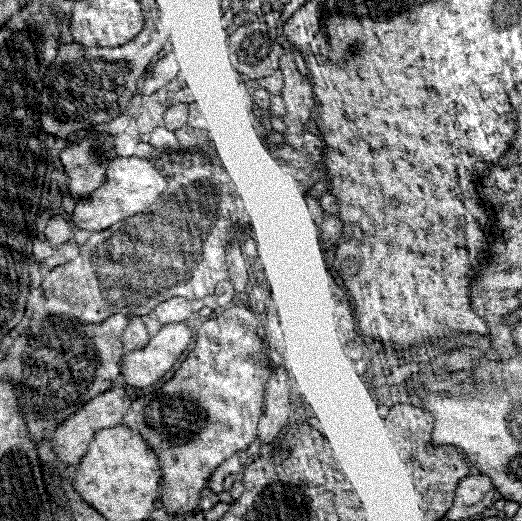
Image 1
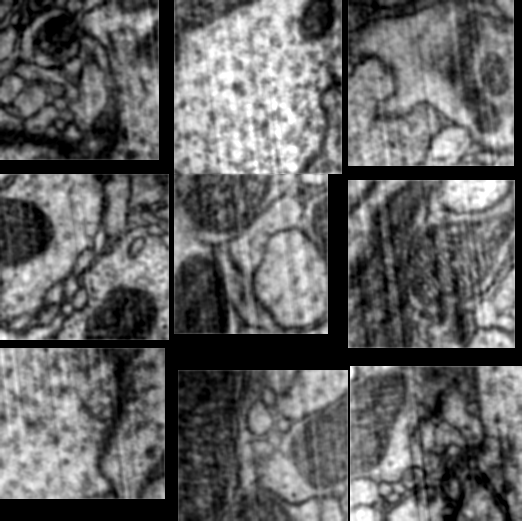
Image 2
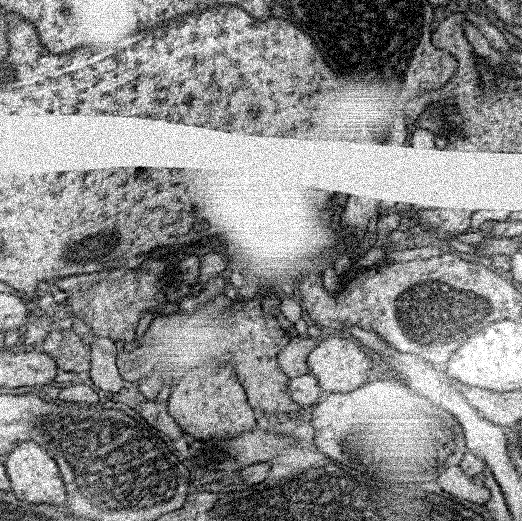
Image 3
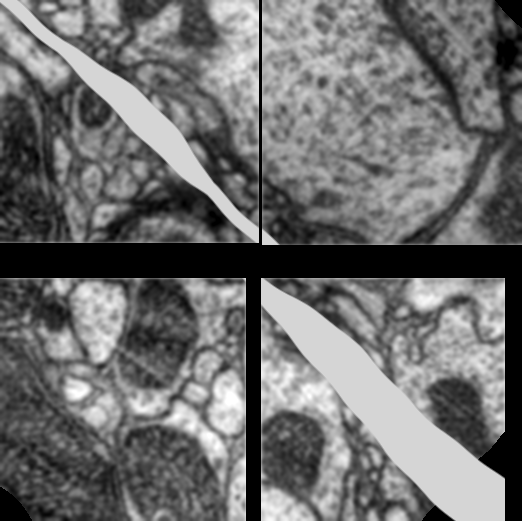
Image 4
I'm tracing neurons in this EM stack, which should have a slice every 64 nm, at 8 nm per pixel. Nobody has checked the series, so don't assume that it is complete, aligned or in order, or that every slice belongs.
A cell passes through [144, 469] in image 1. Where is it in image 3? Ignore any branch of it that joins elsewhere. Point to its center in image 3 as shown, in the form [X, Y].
[507, 353]

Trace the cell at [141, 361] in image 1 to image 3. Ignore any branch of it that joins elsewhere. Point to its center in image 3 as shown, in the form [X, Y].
[341, 367]

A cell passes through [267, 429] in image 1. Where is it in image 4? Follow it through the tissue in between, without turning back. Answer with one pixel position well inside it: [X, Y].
[351, 313]

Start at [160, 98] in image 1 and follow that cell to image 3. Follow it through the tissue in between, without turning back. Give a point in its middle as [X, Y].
[157, 415]

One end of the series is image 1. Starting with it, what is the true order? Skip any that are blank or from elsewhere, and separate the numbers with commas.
1, 2, 4, 3

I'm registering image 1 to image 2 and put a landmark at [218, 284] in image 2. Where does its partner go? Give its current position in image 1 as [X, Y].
[37, 485]

